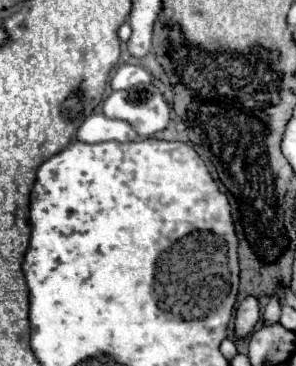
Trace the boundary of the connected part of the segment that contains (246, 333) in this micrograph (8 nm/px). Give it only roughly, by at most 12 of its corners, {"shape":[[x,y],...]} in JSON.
{"shape":[[242,301],[234,319],[238,339],[252,335],[260,321],[258,301]]}

